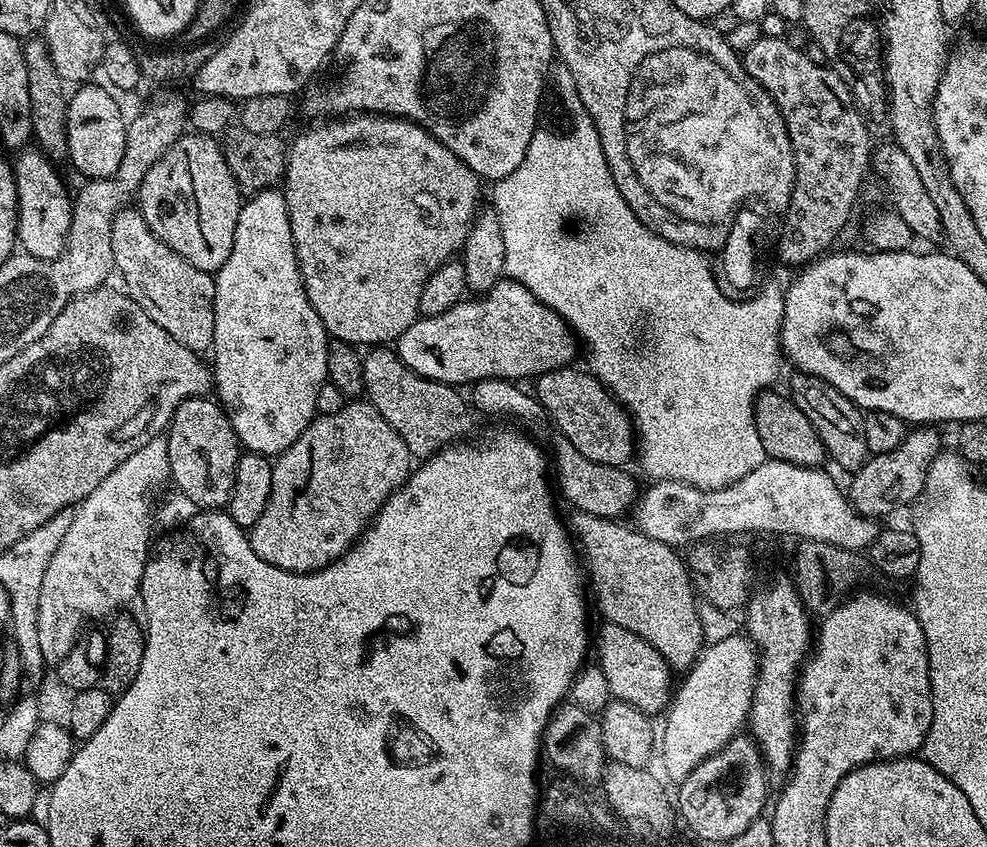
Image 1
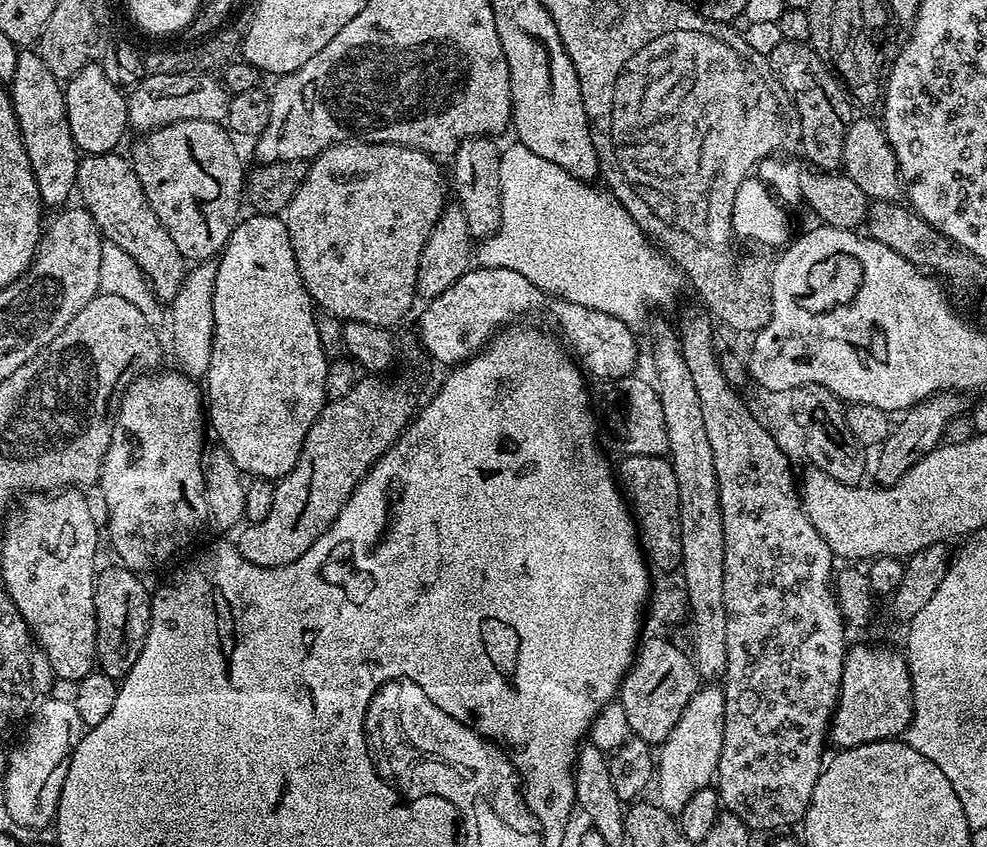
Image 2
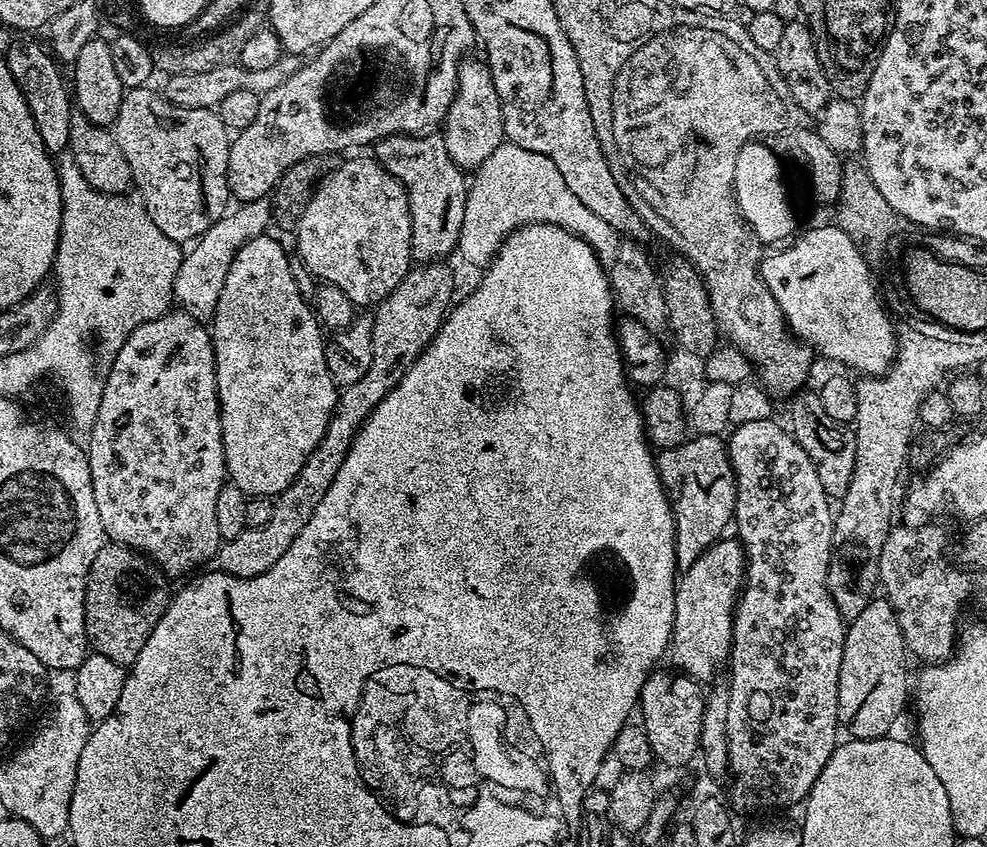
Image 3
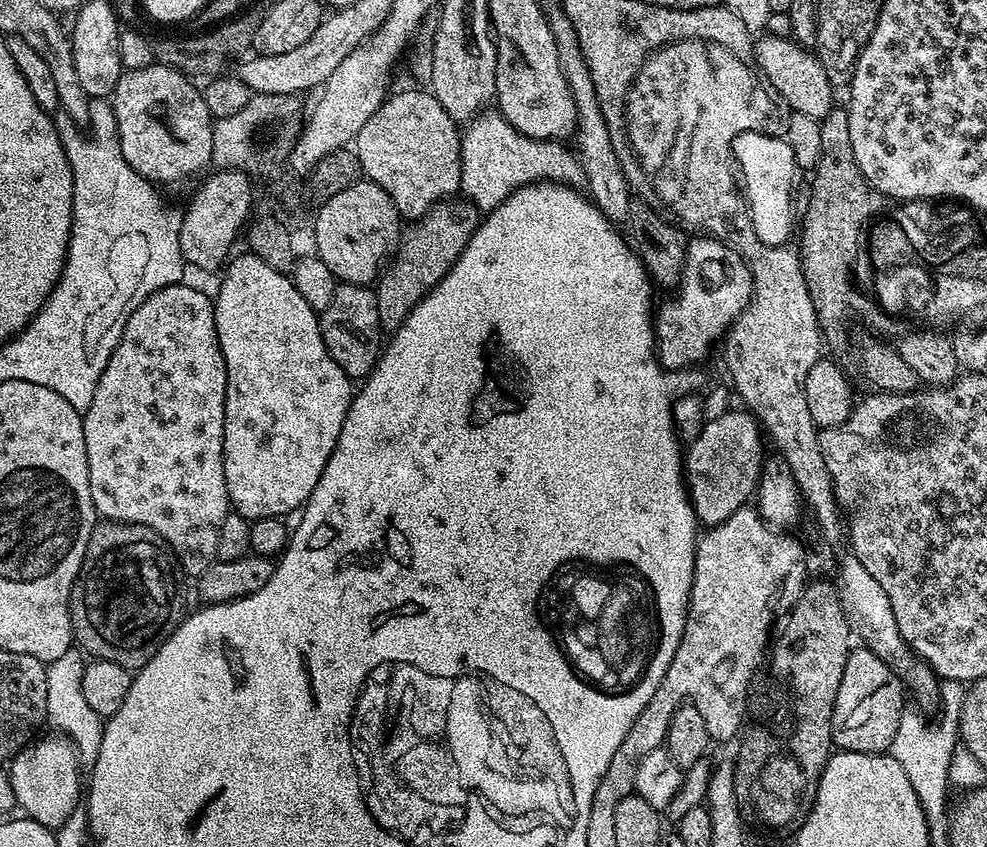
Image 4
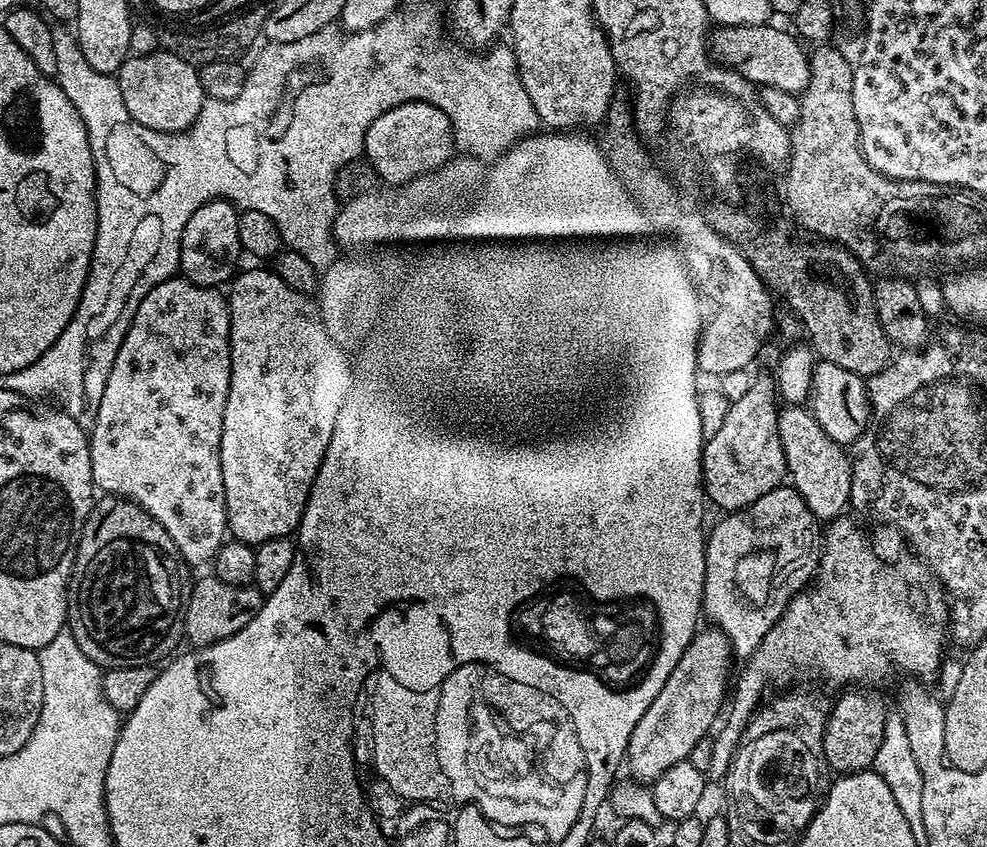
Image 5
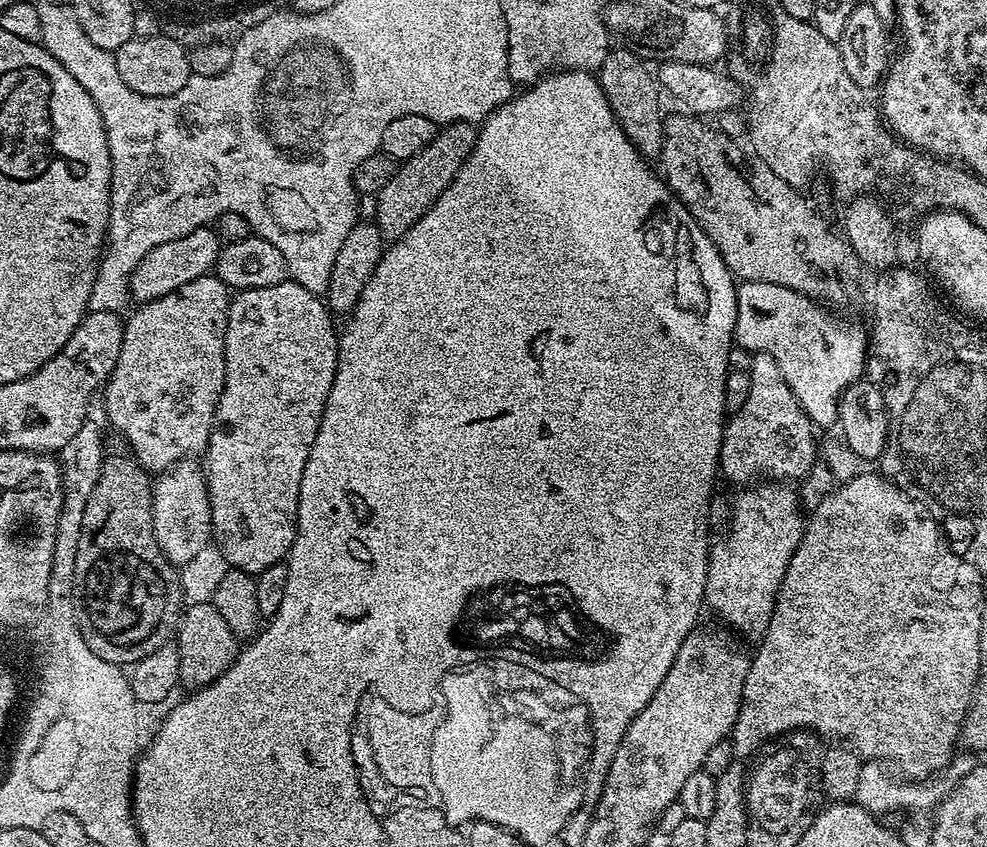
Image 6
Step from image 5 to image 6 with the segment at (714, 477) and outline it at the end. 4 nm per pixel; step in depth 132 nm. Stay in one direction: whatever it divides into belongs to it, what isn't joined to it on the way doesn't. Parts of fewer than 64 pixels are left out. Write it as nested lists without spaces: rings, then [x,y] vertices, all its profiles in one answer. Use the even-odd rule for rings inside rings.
[[[765,352],[751,353],[750,362],[746,367],[750,374],[750,394],[746,398],[742,410],[731,413],[724,425],[724,437],[720,443],[719,475],[724,476],[736,486],[748,486],[756,481],[764,482],[799,482],[804,475],[818,462],[817,429],[810,422],[810,418],[802,410],[798,398],[794,398],[794,390],[786,386],[786,378],[782,378],[782,370]]]

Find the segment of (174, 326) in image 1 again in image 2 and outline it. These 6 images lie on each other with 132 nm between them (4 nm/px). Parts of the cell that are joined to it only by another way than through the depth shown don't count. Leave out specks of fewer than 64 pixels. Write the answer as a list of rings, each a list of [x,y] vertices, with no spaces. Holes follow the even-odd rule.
[[[114,151],[85,155],[81,159],[76,175],[79,203],[88,209],[94,222],[100,227],[101,237],[107,243],[122,246],[122,250],[126,250],[126,254],[130,254],[130,258],[138,262],[152,291],[156,293],[157,301],[171,302],[178,294],[186,275],[185,258],[178,246],[174,246],[174,238],[170,238],[158,214],[154,214],[146,198],[146,190],[142,190],[142,182],[138,182],[138,174],[132,169],[131,159],[127,155],[120,155],[119,151]]]

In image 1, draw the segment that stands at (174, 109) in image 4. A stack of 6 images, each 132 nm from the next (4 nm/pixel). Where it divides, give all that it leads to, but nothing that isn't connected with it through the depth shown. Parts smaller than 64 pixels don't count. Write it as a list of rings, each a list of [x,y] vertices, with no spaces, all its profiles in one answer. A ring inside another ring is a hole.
[[[185,134],[176,140],[174,146],[150,166],[138,193],[138,207],[152,233],[182,254],[190,266],[213,274],[220,271],[226,258],[230,258],[241,203],[240,188],[230,174],[230,166],[226,166],[223,147],[213,137],[199,134]]]

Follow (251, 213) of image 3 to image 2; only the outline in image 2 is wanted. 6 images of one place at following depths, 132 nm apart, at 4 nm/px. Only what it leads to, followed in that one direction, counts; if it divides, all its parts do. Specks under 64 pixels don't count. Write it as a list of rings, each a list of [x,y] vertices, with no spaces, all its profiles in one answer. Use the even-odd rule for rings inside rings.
[[[202,262],[195,265],[185,275],[179,292],[170,302],[172,308],[172,348],[179,365],[177,367],[185,376],[198,380],[208,373],[210,355],[213,354],[213,286],[216,281],[215,265]]]

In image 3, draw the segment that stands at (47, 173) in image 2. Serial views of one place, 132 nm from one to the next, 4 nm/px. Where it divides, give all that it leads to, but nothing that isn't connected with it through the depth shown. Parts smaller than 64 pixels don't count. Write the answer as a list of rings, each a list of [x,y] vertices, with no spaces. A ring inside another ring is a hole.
[[[16,38],[12,45],[8,48],[8,53],[3,53],[2,59],[8,63],[10,74],[14,78],[14,82],[18,82],[18,86],[22,90],[22,94],[26,98],[26,106],[30,110],[30,118],[34,118],[34,126],[38,126],[38,135],[42,138],[42,142],[46,146],[46,150],[53,154],[59,154],[68,147],[68,139],[70,138],[70,118],[74,111],[74,100],[70,95],[69,85],[66,83],[66,76],[62,71],[61,65],[54,59],[51,51],[43,43],[35,44],[32,38]]]

